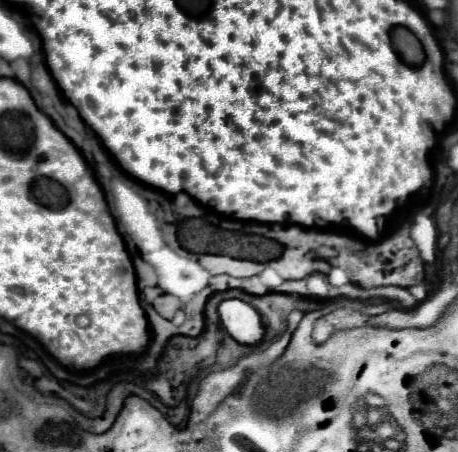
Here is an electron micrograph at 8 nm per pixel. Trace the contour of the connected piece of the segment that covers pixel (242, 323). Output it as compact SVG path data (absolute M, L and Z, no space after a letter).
M237 298L223 300L217 306L217 312L219 312L223 328L239 344L257 344L263 338L265 330L261 326L261 318L255 312L255 308L251 308L247 302Z

